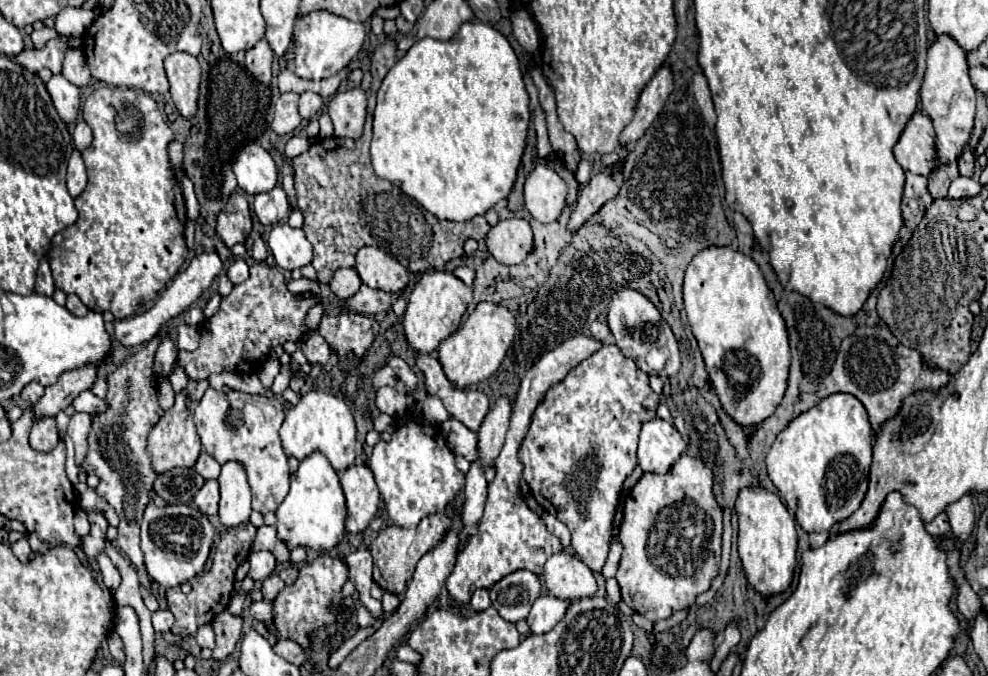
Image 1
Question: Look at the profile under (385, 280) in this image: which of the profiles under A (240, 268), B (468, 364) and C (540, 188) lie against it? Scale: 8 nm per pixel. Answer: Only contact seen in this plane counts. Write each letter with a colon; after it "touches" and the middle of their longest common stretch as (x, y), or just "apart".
A: apart
B: apart
C: apart

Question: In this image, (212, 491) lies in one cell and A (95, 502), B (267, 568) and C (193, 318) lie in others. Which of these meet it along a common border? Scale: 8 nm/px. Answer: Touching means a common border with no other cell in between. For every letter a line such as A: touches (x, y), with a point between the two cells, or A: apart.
A: apart
B: apart
C: apart

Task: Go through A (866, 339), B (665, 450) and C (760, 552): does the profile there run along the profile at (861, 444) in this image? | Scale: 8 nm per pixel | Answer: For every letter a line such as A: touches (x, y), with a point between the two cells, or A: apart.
A: touches (858, 400)
B: apart
C: touches (787, 508)

